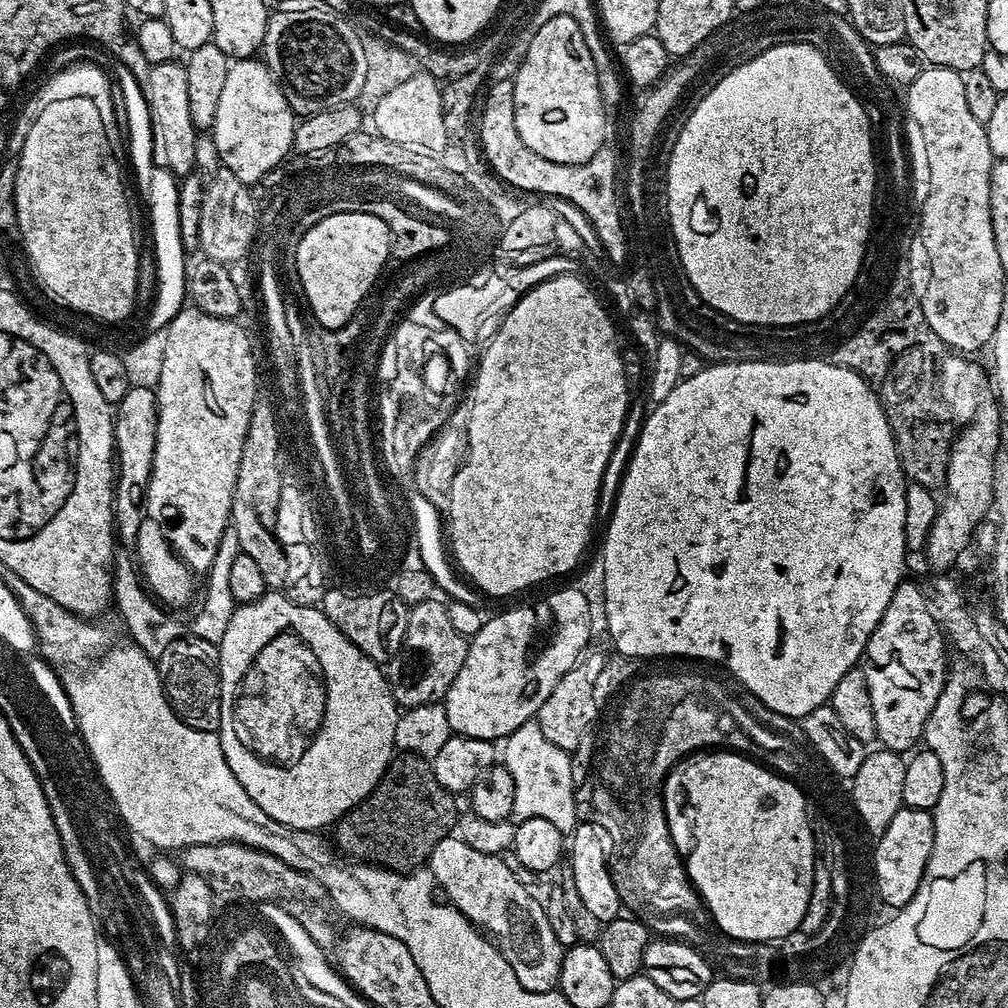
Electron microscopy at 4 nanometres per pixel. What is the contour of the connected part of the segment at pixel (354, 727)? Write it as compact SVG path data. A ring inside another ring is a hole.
M265 591L254 602L241 604L233 610L233 617L223 635L220 644L220 685L222 686L222 714L220 715L220 727L218 735L222 754L226 754L226 762L230 770L234 770L234 778L242 782L242 790L270 814L278 822L282 822L291 828L307 828L309 830L323 829L323 824L331 825L340 819L344 813L356 807L361 800L365 800L374 790L384 771L394 756L396 743L394 742L394 730L400 717L396 699L392 697L392 684L390 680L380 673L381 665L372 660L330 618L326 618L323 610L316 606L302 606L290 602L280 592Z

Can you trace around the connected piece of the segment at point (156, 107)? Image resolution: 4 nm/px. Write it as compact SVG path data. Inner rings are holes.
M180 62L154 64L142 76L142 85L149 104L150 122L153 126L153 154L157 169L165 168L173 177L193 175L196 169L196 136L198 129L190 118L190 102L186 91L186 70Z

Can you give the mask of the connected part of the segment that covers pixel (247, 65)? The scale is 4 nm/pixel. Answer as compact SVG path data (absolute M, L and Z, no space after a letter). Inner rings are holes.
M263 59L237 60L229 67L210 135L220 155L219 163L232 171L241 183L255 186L270 170L289 159L297 123L279 80Z

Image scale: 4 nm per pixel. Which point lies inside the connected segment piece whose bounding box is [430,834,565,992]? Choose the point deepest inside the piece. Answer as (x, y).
(483, 888)

